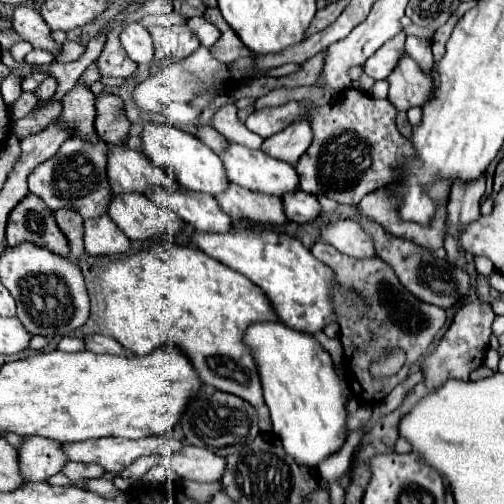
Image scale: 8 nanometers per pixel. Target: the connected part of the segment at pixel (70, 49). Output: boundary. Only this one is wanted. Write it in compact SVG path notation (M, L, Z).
M66 40L66 42L62 44L60 56L58 56L54 62L60 62L60 64L68 64L68 62L74 62L74 60L78 60L78 58L80 58L84 52L86 52L86 46L84 46L84 44Z

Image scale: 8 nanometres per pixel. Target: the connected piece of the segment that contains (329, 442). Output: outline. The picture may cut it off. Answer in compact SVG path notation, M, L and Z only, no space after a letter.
M254 322L244 332L244 344L248 346L258 376L264 390L264 402L270 408L270 418L274 424L274 434L280 436L286 452L298 460L298 464L304 466L316 466L320 460L324 460L328 454L336 452L344 440L346 440L346 394L348 386L346 382L336 374L330 354L322 348L322 344L306 332L298 332L294 328L288 328L282 322Z

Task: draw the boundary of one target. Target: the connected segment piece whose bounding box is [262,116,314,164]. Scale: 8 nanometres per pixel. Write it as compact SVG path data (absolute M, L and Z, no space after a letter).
M304 116L302 120L296 120L290 126L286 126L282 132L266 138L262 150L278 160L294 164L310 148L312 138L314 134L310 126L310 118Z

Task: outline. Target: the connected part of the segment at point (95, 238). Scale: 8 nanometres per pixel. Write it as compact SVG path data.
M102 214L98 218L84 220L84 246L86 252L92 256L124 254L130 248L130 240L110 220L110 216Z

